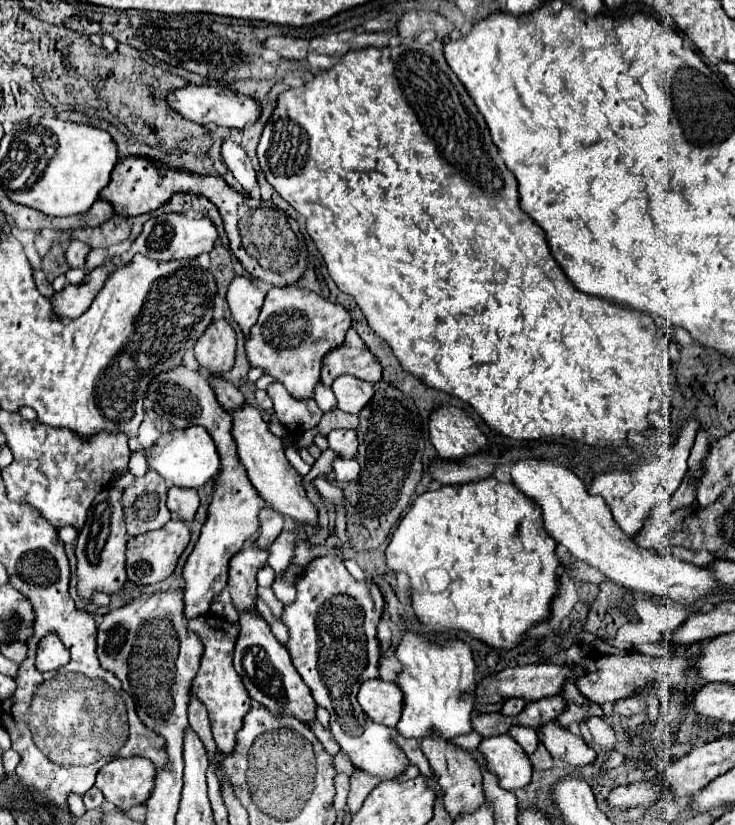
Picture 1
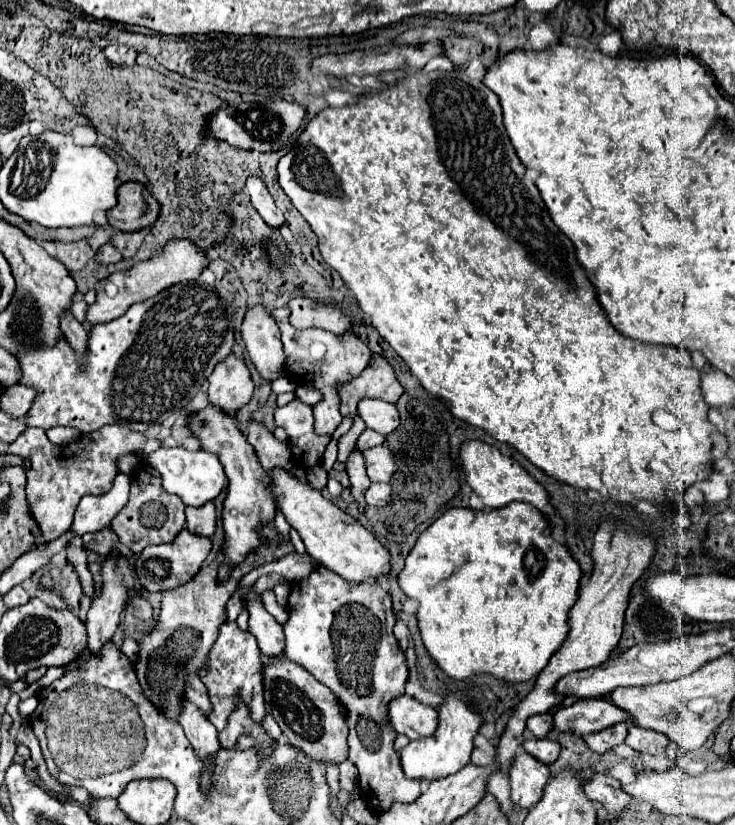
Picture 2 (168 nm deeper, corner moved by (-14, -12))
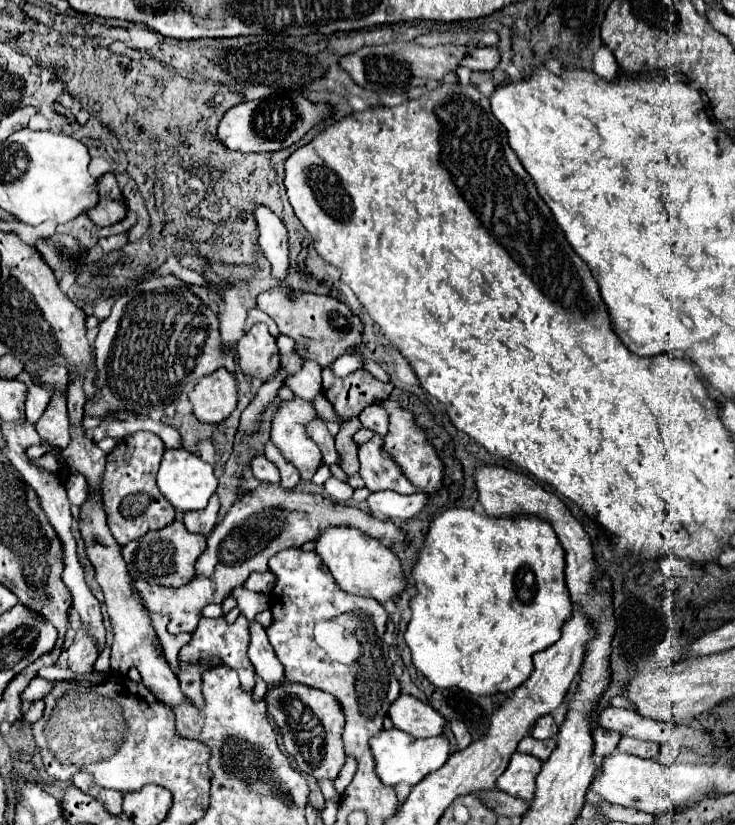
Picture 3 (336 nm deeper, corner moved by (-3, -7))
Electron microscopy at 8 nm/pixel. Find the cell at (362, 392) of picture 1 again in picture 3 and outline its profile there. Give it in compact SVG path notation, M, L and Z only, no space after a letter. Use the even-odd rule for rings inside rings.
M372 404L372 406L366 406L362 412L360 412L360 422L364 428L370 428L374 430L376 434L384 436L388 432L388 414L384 408L380 408L378 404Z

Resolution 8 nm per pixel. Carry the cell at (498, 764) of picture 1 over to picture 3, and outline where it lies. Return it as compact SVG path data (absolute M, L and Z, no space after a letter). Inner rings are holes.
M514 752L508 768L498 778L496 788L512 796L532 800L536 792L536 776L540 774L540 770L542 770L542 762L538 758Z

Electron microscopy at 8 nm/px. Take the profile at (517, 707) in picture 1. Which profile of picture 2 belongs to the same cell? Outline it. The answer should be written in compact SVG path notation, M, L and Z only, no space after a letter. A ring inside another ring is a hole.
M539 713L539 715L531 715L527 719L527 729L539 739L547 737L551 727L553 727L553 715L551 713Z

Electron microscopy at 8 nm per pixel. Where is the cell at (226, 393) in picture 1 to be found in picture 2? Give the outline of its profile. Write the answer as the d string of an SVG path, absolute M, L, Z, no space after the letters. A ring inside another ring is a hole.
M249 419L245 425L245 435L247 441L253 445L261 465L265 471L269 471L271 467L291 467L291 449L287 443L279 441L271 431L267 431L267 427L255 419Z

